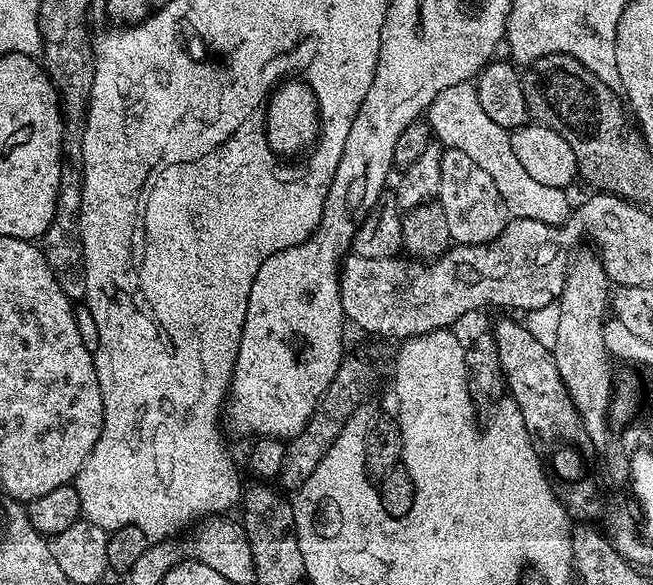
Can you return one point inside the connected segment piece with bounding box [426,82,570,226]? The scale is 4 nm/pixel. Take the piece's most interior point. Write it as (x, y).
(456, 117)

